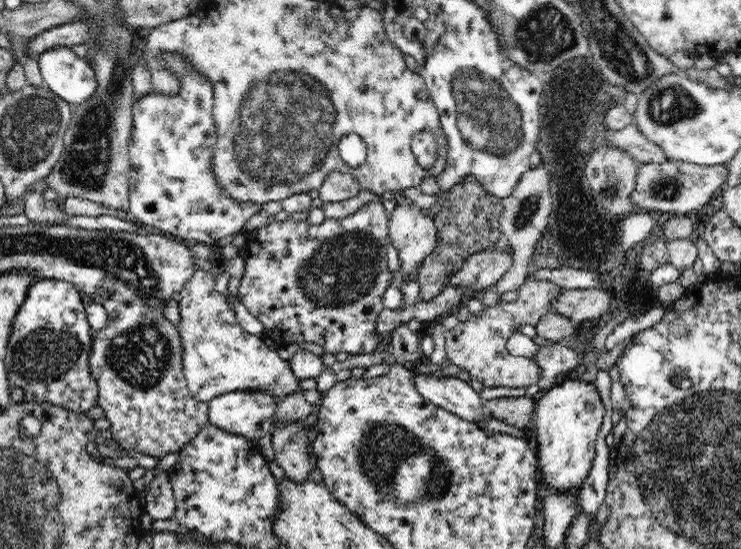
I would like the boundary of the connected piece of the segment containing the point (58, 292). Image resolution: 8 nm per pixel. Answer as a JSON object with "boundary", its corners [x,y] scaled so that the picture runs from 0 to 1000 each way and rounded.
{"boundary":[[[51,506],[38,523],[30,561],[18,583],[7,652],[11,692],[31,707],[35,732],[72,734],[86,745],[115,752],[130,740],[134,709],[120,676],[124,619],[124,601],[119,590],[109,532],[88,510]]]}

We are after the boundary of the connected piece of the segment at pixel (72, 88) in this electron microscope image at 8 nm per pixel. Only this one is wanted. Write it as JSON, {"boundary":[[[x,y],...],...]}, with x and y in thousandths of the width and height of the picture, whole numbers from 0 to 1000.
{"boundary":[[[93,86],[61,91],[51,100],[51,109],[62,157],[96,193],[116,186],[131,162],[123,117]]]}

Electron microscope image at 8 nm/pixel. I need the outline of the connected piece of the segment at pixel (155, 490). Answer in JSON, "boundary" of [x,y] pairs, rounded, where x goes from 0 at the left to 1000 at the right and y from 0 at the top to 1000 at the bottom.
{"boundary":[[[224,860],[211,865],[200,885],[201,894],[193,909],[196,933],[206,947],[224,947],[233,942],[238,913]]]}

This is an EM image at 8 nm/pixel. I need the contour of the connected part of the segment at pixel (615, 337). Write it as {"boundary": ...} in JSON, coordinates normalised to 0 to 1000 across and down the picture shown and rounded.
{"boundary":[[[887,557],[880,561],[880,565],[869,568],[869,572],[842,583],[839,590],[831,594],[826,607],[819,612],[815,639],[823,639],[834,623],[842,623],[842,619],[850,617],[858,607],[879,597],[883,590],[888,590],[893,579],[896,579],[896,563],[893,557]]]}

